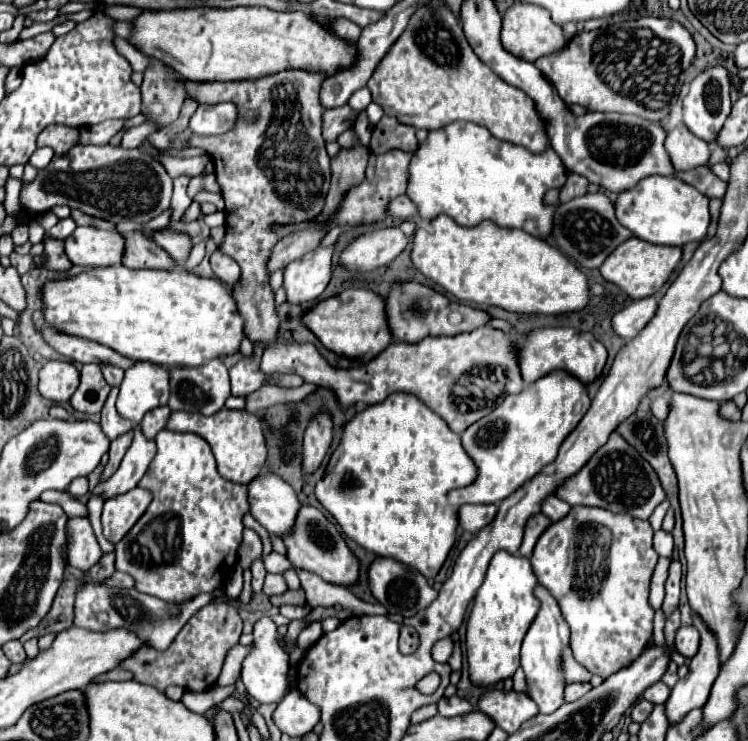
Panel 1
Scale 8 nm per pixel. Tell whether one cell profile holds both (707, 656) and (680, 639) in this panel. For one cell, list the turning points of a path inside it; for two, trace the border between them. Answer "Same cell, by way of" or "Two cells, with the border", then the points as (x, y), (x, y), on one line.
Two cells, with the border (692, 659), (695, 657), (695, 654), (697, 654), (697, 652), (699, 651), (701, 641), (700, 632), (697, 630), (697, 628), (695, 628), (694, 625)

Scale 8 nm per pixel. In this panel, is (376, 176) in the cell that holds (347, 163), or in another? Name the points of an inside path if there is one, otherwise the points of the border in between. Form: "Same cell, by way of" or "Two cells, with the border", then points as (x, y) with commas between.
Two cells, with the border (347, 193), (354, 185), (359, 185), (364, 180), (364, 177), (366, 177), (366, 167), (370, 153)

